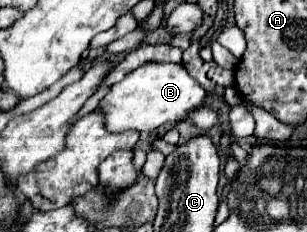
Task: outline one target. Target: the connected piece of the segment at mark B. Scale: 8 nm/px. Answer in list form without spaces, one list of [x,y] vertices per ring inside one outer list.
[[[146,64],[132,70],[122,82],[114,84],[100,100],[98,110],[104,112],[104,128],[112,134],[124,130],[154,132],[164,122],[180,122],[188,110],[204,104],[204,88],[186,72],[182,64]]]

